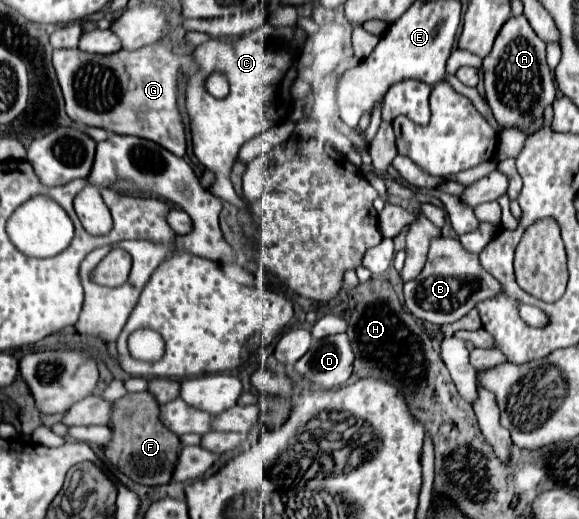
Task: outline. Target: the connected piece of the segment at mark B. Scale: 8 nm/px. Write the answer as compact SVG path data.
M438 236L430 242L428 262L422 274L404 284L404 304L412 316L432 324L452 324L468 314L478 302L500 292L498 280L482 268L480 256L462 248L458 238Z

